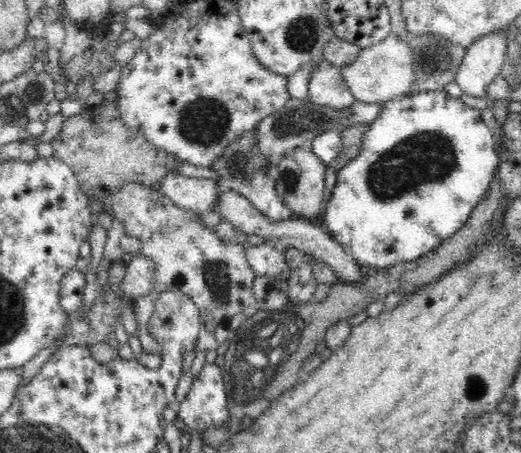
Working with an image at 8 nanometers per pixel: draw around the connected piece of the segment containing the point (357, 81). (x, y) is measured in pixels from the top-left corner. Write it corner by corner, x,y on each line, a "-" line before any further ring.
391,32
378,44
361,49
353,63
339,68
341,68
341,75
355,97
355,101
381,104
411,92
416,81
413,65
415,65
415,52
413,52
411,44
407,44
398,35

